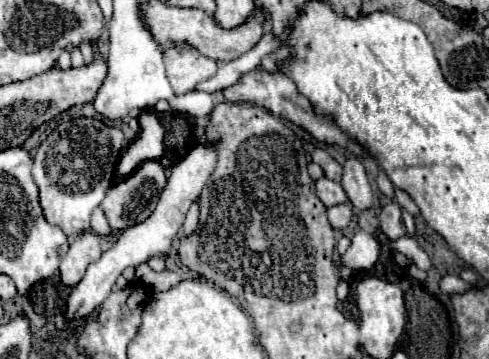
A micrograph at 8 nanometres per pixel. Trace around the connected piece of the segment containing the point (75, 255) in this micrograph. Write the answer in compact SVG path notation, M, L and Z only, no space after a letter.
M84 232L80 236L76 236L70 244L68 254L62 258L60 264L60 276L62 276L62 284L66 286L76 286L84 274L86 268L96 262L102 254L102 246L98 240L98 234L94 232Z

